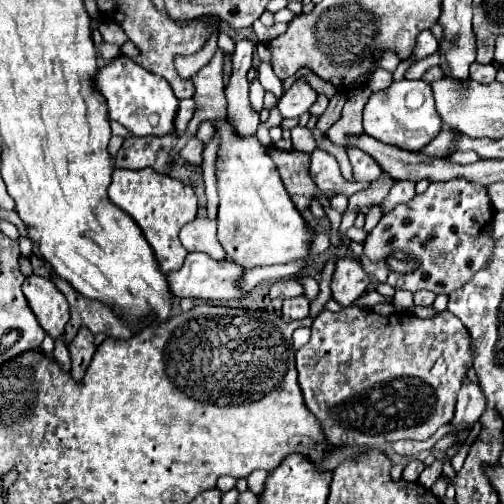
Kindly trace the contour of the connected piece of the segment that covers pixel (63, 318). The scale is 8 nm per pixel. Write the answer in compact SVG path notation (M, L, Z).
M40 275L26 277L22 291L28 299L30 309L38 317L38 323L42 329L46 329L48 335L54 339L64 333L64 325L68 323L70 309L66 297L58 291L58 287L52 283L52 279L44 279Z

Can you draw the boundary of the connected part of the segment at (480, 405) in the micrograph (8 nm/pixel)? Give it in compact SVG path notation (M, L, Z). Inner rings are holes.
M464 383L456 403L456 415L452 419L456 431L472 429L472 425L480 419L484 409L486 409L486 397L482 389L476 383Z

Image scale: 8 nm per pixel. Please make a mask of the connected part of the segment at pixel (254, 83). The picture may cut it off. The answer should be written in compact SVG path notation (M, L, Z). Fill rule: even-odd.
M254 77L254 79L250 81L250 103L252 103L252 107L254 107L254 110L257 112L261 112L264 107L264 95L264 87L260 85L258 77Z

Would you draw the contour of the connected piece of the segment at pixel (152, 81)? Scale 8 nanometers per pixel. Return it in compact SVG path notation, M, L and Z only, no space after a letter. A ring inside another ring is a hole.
M120 53L116 59L98 69L92 83L106 99L108 117L124 125L132 135L164 135L174 131L172 121L178 109L178 99L174 97L172 87L164 77L146 71L134 59Z

